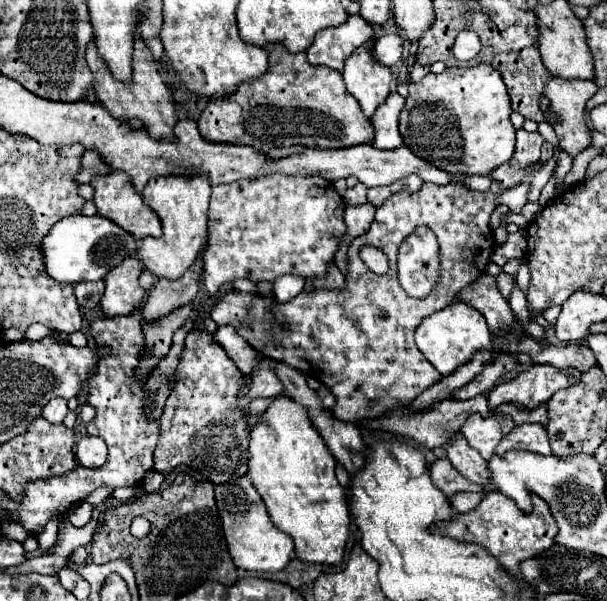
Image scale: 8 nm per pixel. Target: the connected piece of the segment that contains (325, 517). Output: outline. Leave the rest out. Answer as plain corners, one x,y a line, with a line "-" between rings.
285,395
275,397
273,405
261,415
259,423
251,427
251,445
249,445
251,459
247,477
261,495
273,525
293,537
295,555
299,561
339,565
343,561
345,543
349,537
349,525
351,525
349,505
345,499
345,489
339,485
335,477
335,459
329,453
327,445
323,443
321,435
315,431
317,429
311,425
307,411
299,403
295,403

